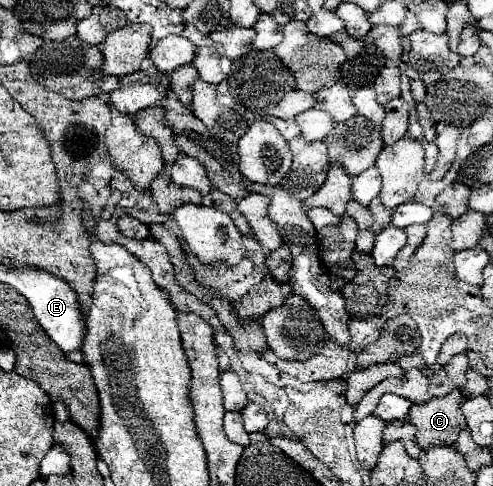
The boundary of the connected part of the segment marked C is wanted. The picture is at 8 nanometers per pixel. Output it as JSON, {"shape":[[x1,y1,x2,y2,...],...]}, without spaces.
{"shape":[[456,389,446,397,432,397,422,405,412,405,410,421,418,427,416,443,422,449,432,445,454,445,462,429,466,429,466,417,460,411,462,391]]}

